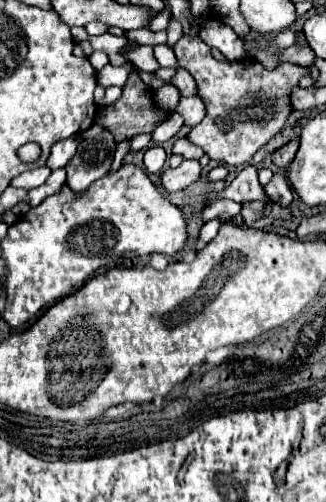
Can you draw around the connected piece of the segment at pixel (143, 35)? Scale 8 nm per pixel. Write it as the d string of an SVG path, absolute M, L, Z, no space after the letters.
M139 28L139 30L131 30L125 34L127 40L135 40L135 44L165 44L167 42L167 34L165 32L151 32L151 30L145 30L145 28Z

